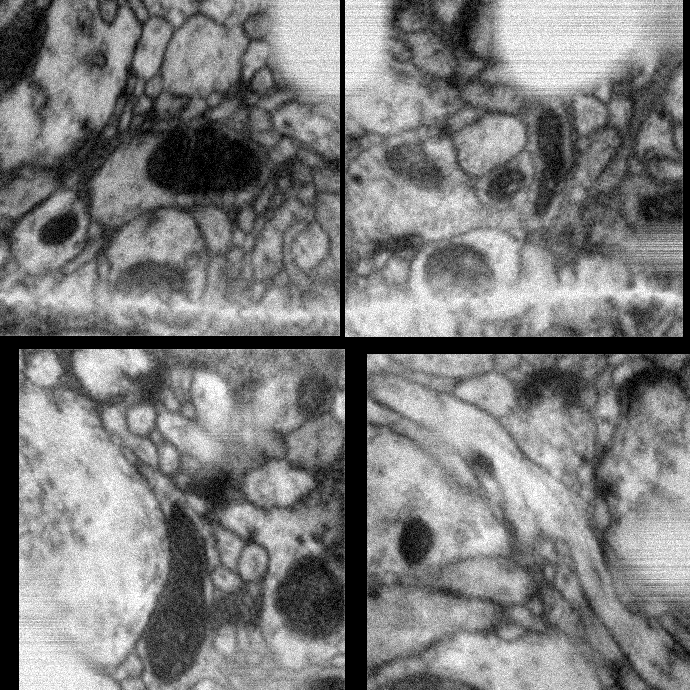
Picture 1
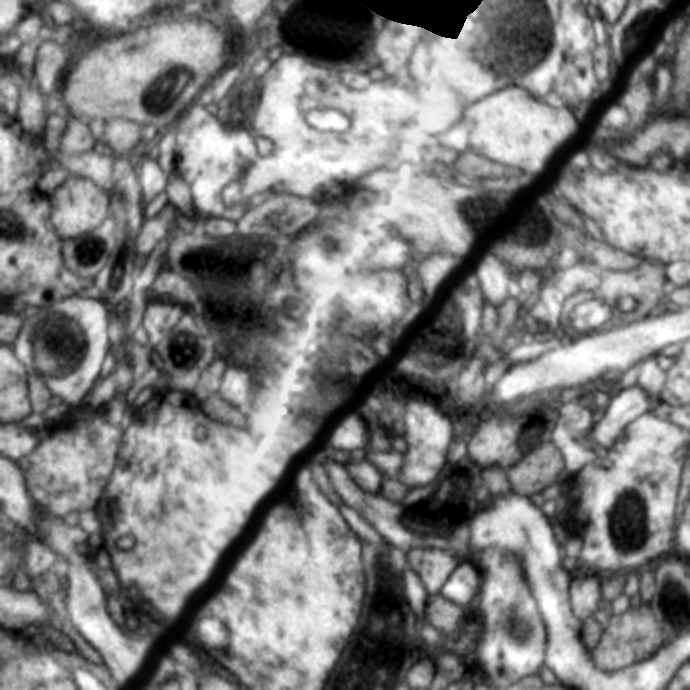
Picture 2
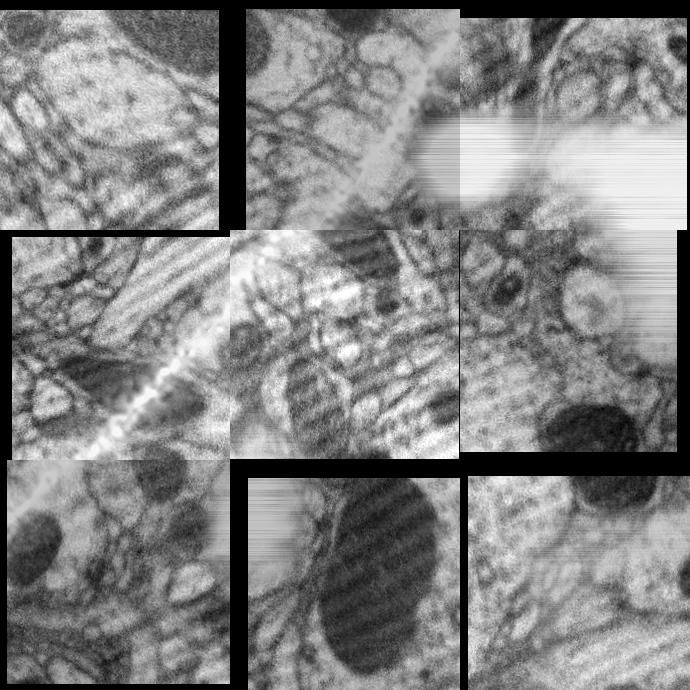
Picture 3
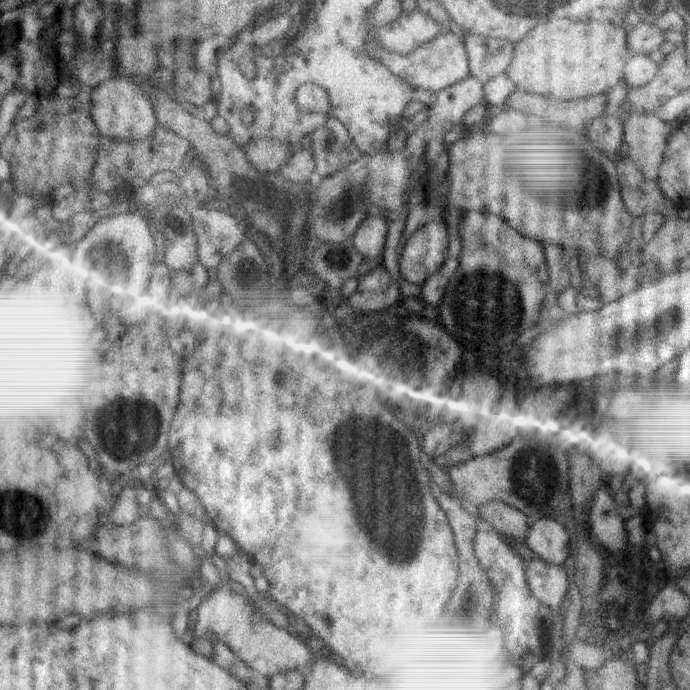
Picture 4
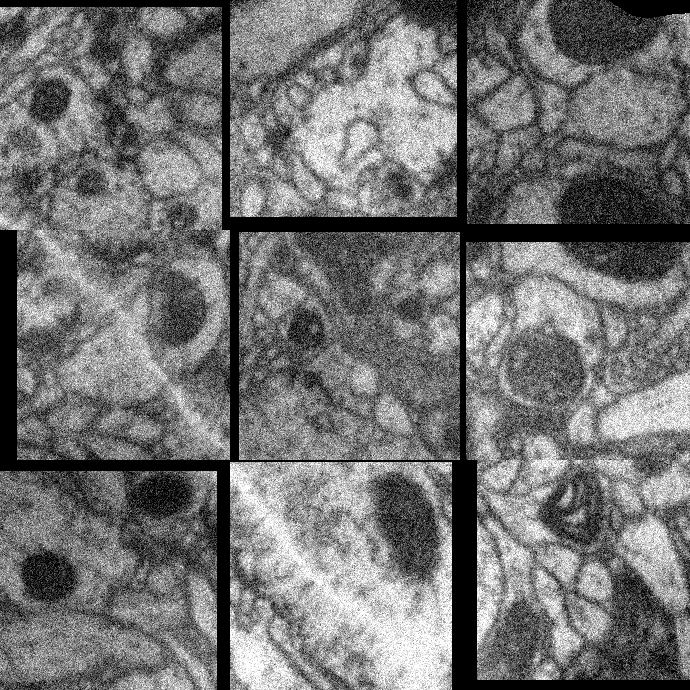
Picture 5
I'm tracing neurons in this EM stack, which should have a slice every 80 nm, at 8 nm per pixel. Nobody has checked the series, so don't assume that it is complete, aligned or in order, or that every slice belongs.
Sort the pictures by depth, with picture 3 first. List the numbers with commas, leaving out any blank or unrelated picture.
3, 4, 5, 2, 1

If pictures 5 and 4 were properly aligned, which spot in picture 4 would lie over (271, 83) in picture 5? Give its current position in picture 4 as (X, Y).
(218, 48)

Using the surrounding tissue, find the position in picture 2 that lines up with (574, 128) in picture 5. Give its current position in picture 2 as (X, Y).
(484, 142)

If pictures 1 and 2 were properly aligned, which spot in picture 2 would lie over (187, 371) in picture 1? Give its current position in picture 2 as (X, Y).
(403, 397)

